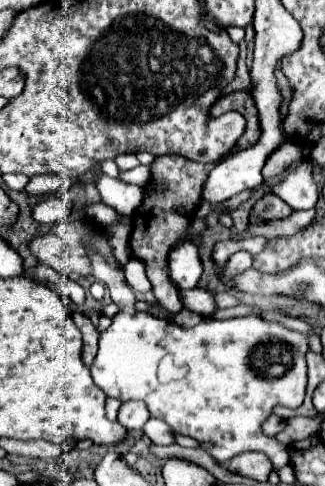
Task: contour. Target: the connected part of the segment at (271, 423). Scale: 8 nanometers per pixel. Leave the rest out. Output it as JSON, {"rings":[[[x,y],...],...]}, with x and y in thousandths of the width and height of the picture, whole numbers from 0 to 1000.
{"rings":[[[831,854],[831,858],[812,866],[806,887],[812,887],[825,899],[843,899],[849,891],[862,891],[862,883],[874,883],[874,874],[880,874],[874,862],[855,862],[849,854]]]}

